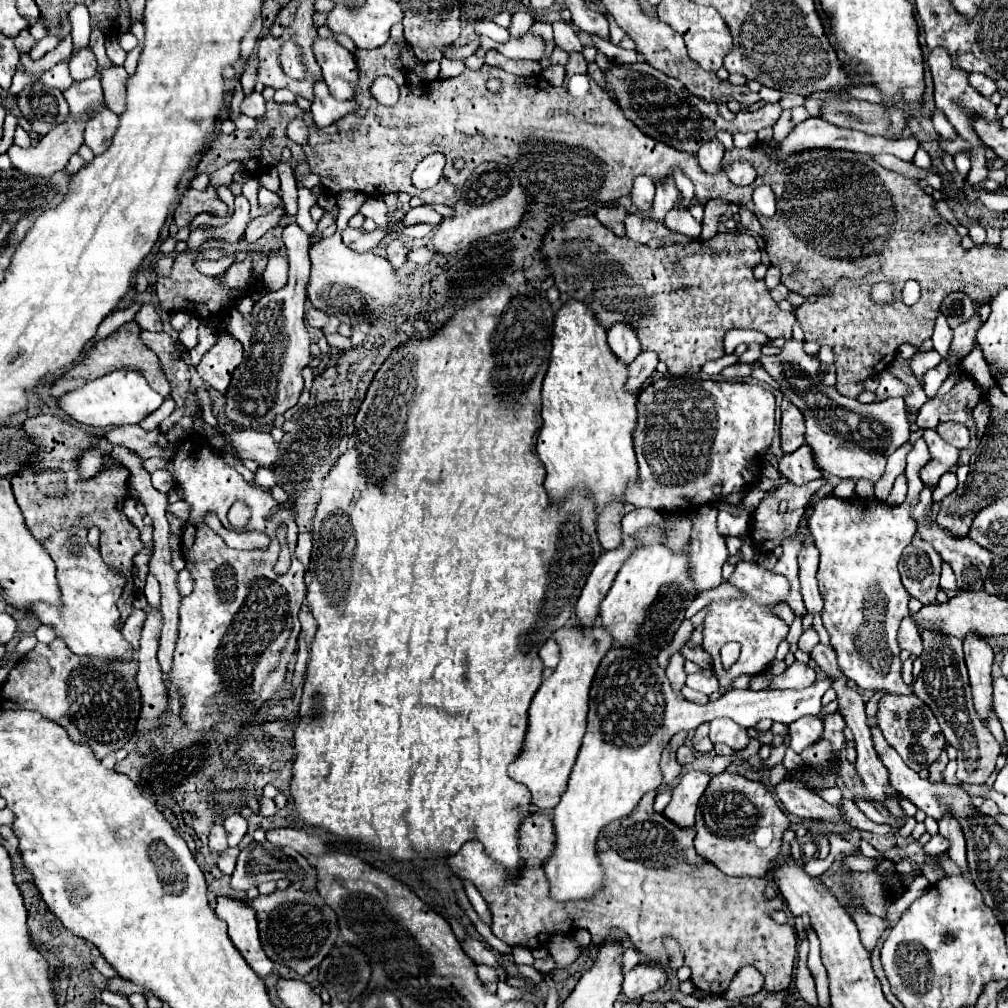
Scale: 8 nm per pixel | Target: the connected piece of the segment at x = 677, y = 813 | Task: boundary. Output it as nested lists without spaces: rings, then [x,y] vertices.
[[[688,771],[672,791],[672,801],[668,803],[664,817],[678,827],[692,827],[698,807],[698,799],[708,787],[710,775],[702,771]]]

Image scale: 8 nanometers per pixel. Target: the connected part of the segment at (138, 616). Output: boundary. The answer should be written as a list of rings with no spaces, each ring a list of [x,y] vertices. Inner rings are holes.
[[[134,609],[132,615],[128,617],[124,629],[122,629],[122,635],[132,645],[134,653],[138,651],[138,639],[140,639],[140,631],[142,631],[142,625],[144,625],[144,615],[146,613],[142,609]]]

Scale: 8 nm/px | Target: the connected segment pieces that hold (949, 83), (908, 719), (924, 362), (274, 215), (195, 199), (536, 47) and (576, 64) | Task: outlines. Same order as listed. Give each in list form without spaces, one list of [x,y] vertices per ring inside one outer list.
[[[942,49],[932,51],[930,57],[928,57],[928,65],[930,65],[932,77],[934,77],[934,99],[936,99],[936,107],[940,111],[944,111],[944,115],[948,117],[948,121],[954,125],[956,133],[962,135],[966,141],[972,143],[972,149],[970,149],[972,169],[968,173],[968,177],[966,177],[966,183],[976,185],[976,183],[980,183],[980,181],[984,181],[988,177],[988,169],[984,167],[986,165],[984,147],[980,147],[980,139],[978,139],[976,131],[972,131],[972,115],[978,113],[978,115],[984,115],[984,119],[996,119],[996,105],[992,105],[990,99],[980,97],[980,93],[974,91],[968,85],[966,71],[960,71],[956,67],[952,67],[952,57],[948,55],[948,51],[942,51]]]
[[[884,695],[878,701],[876,719],[886,741],[898,751],[902,761],[916,773],[928,769],[946,747],[946,739],[938,727],[936,717],[932,715],[930,707],[924,701],[920,701],[916,695]]]
[[[932,349],[932,351],[928,351],[928,353],[916,353],[914,357],[912,357],[912,361],[910,361],[910,367],[912,367],[912,371],[914,371],[914,375],[918,377],[918,381],[924,377],[924,373],[926,371],[930,371],[930,369],[934,369],[934,367],[938,367],[938,363],[942,361],[942,357]]]
[[[278,207],[278,209],[274,209],[274,211],[268,213],[268,215],[262,215],[262,217],[252,219],[252,223],[248,225],[248,229],[246,229],[246,233],[244,233],[246,241],[248,241],[248,243],[256,243],[268,229],[272,229],[272,227],[282,219],[282,213],[284,213],[284,209]]]
[[[210,185],[208,189],[204,191],[194,191],[194,189],[188,189],[178,207],[176,207],[176,213],[174,213],[174,219],[176,219],[176,225],[186,225],[190,223],[196,215],[212,211],[212,209],[226,209],[226,205],[218,199],[216,195],[216,189]]]
[[[526,33],[522,37],[510,37],[506,43],[496,43],[496,41],[480,36],[480,48],[496,49],[498,53],[510,57],[510,59],[530,59],[530,61],[540,61],[544,57],[544,37]]]
[[[570,53],[570,61],[568,61],[568,65],[566,65],[566,81],[568,81],[572,75],[576,75],[576,73],[588,75],[588,71],[586,71],[586,59],[584,59],[584,55],[580,55],[580,53]]]

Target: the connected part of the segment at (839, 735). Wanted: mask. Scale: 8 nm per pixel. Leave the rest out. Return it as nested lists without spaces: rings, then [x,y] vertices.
[[[832,713],[832,715],[824,717],[824,739],[832,743],[836,753],[840,753],[840,749],[844,745],[844,733],[842,733],[844,727],[846,727],[846,723],[840,713]]]

